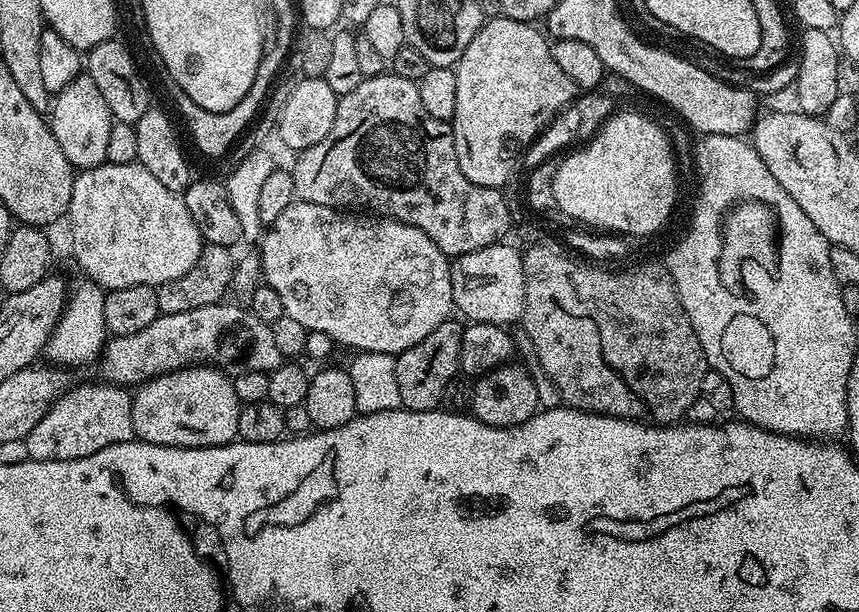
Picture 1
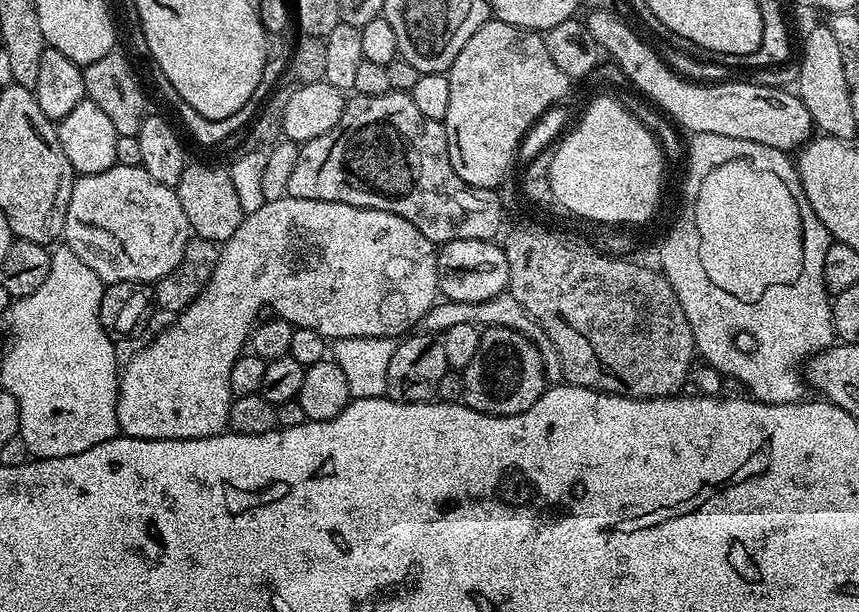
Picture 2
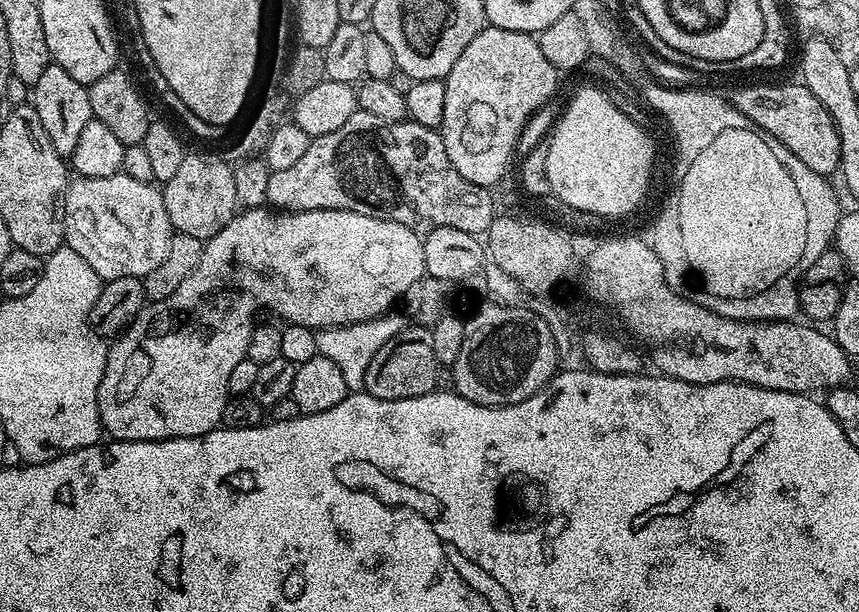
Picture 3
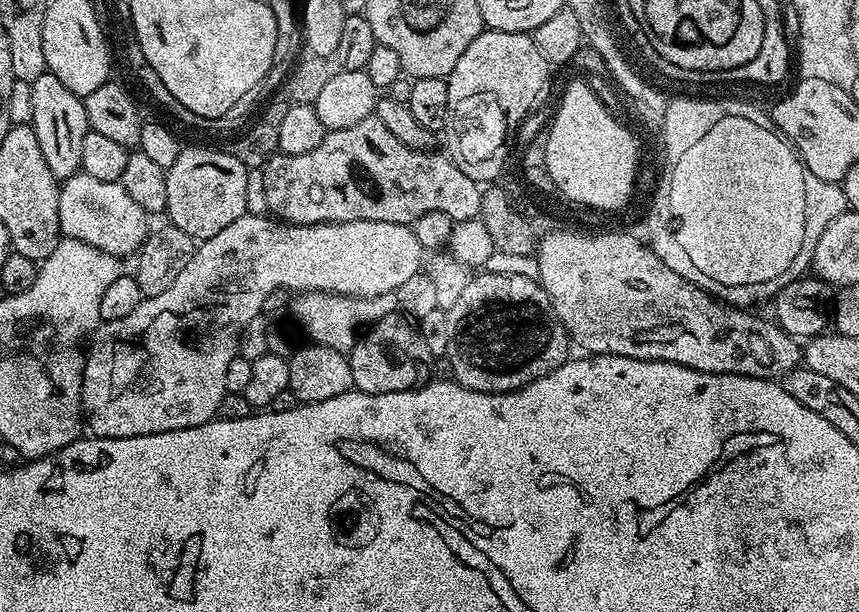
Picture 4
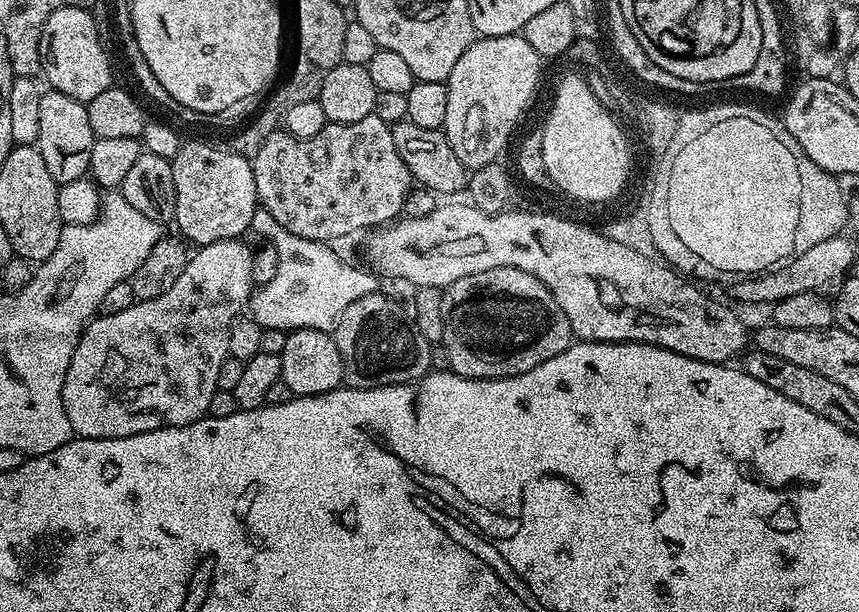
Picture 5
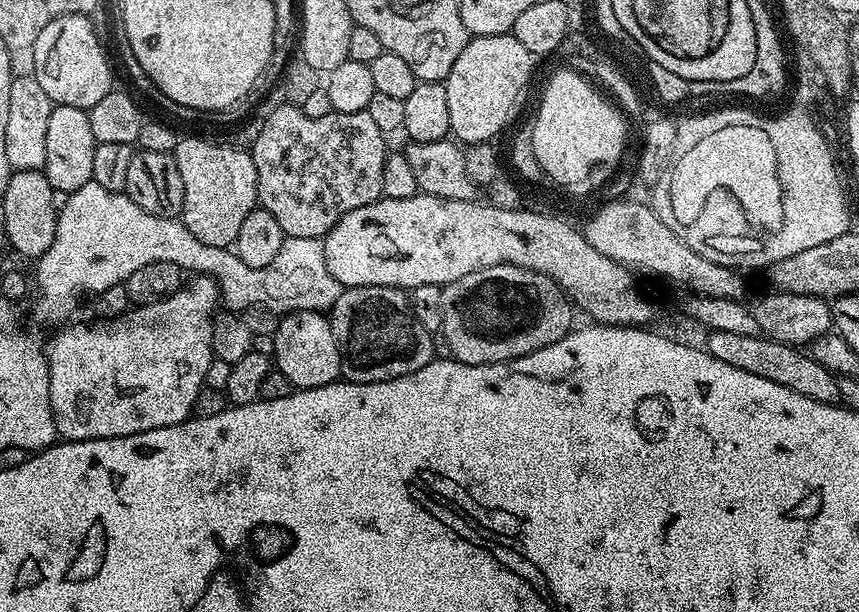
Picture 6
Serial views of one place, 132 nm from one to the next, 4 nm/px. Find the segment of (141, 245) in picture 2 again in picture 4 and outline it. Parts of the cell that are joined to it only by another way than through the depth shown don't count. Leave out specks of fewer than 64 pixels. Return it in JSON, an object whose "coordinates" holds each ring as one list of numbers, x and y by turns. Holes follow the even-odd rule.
{"coordinates":[[83,174,70,176,61,183,58,218,61,233,67,239,81,240,117,258,131,257,150,231,149,213,144,212,130,194,126,194,119,182,98,182,98,178]]}

